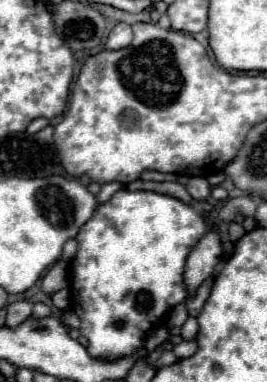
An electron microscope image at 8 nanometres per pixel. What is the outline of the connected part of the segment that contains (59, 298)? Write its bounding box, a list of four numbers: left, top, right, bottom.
[50,289,70,309]

